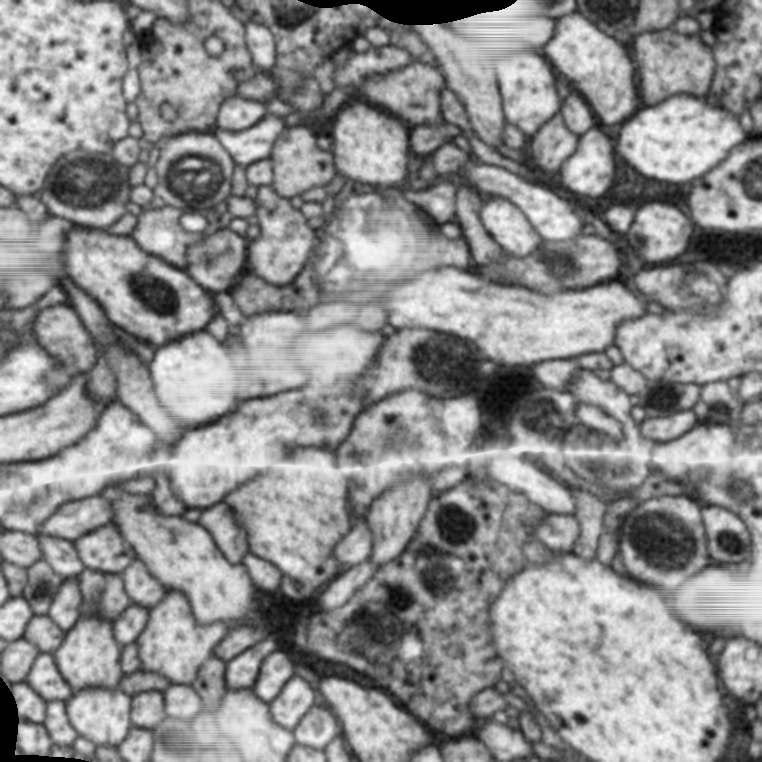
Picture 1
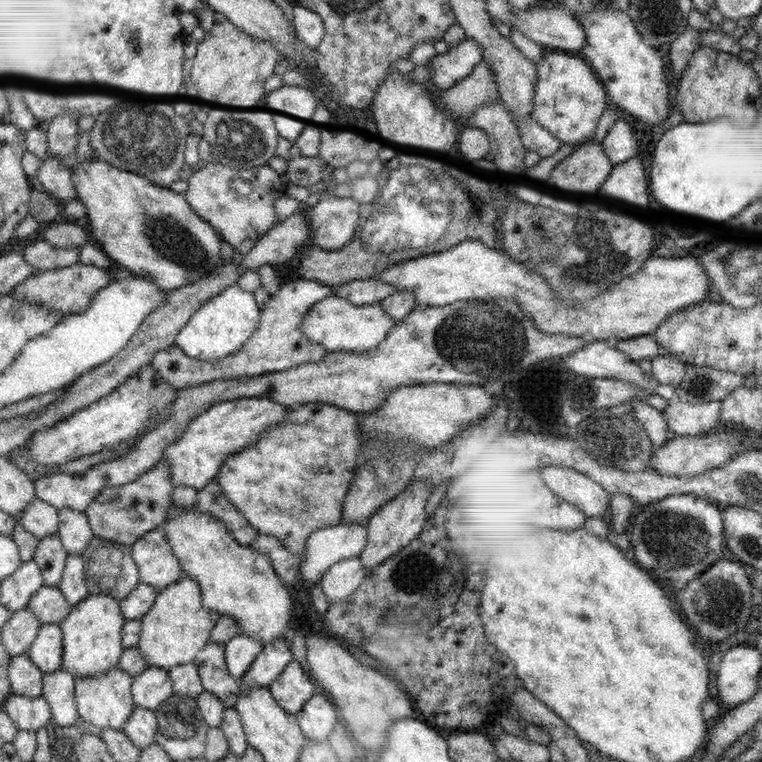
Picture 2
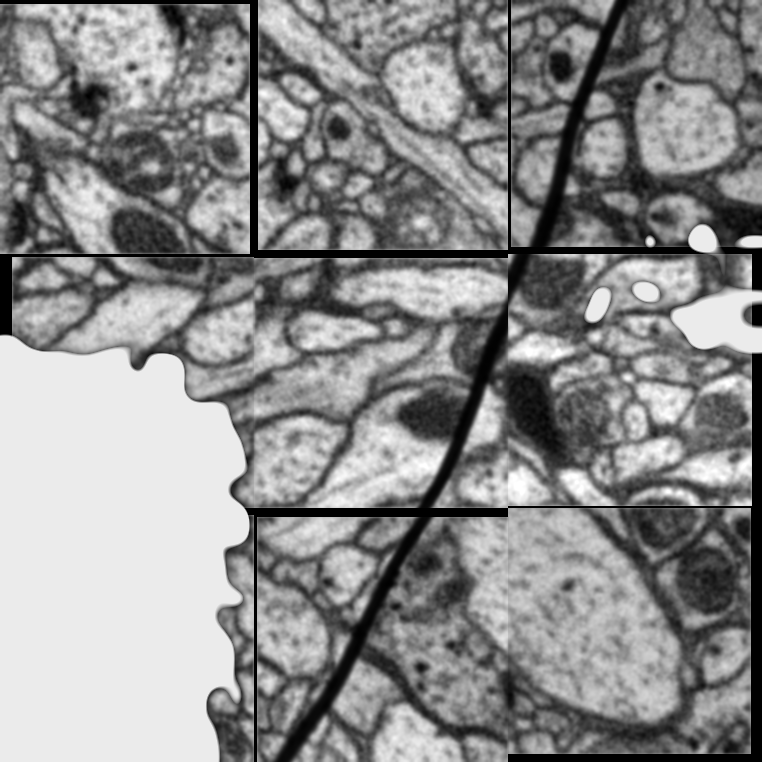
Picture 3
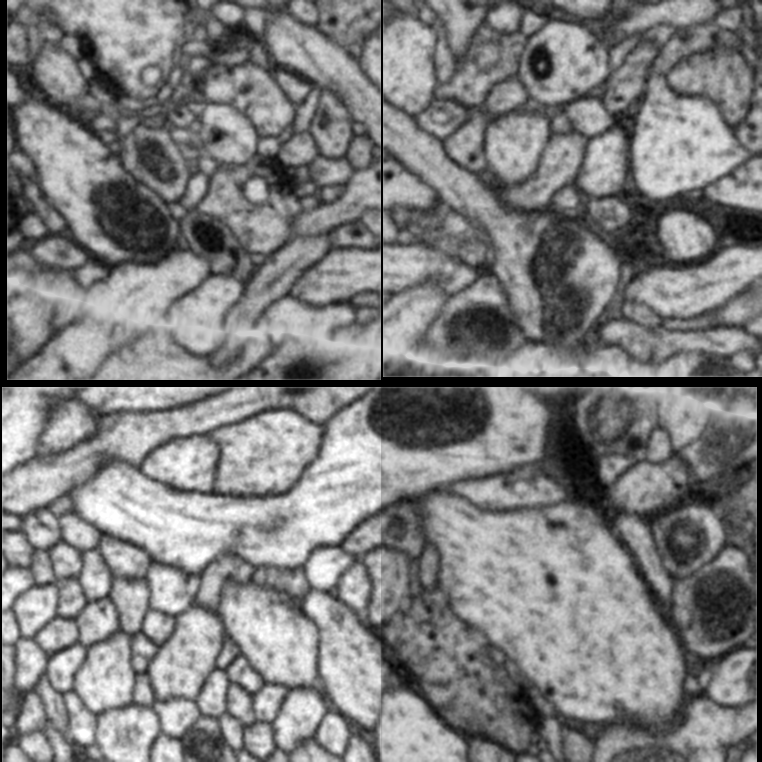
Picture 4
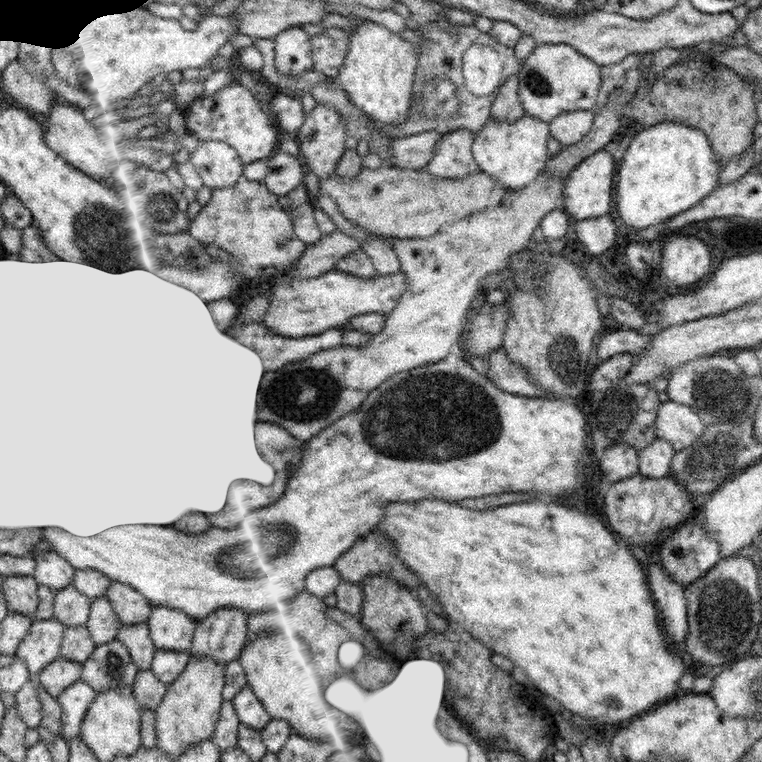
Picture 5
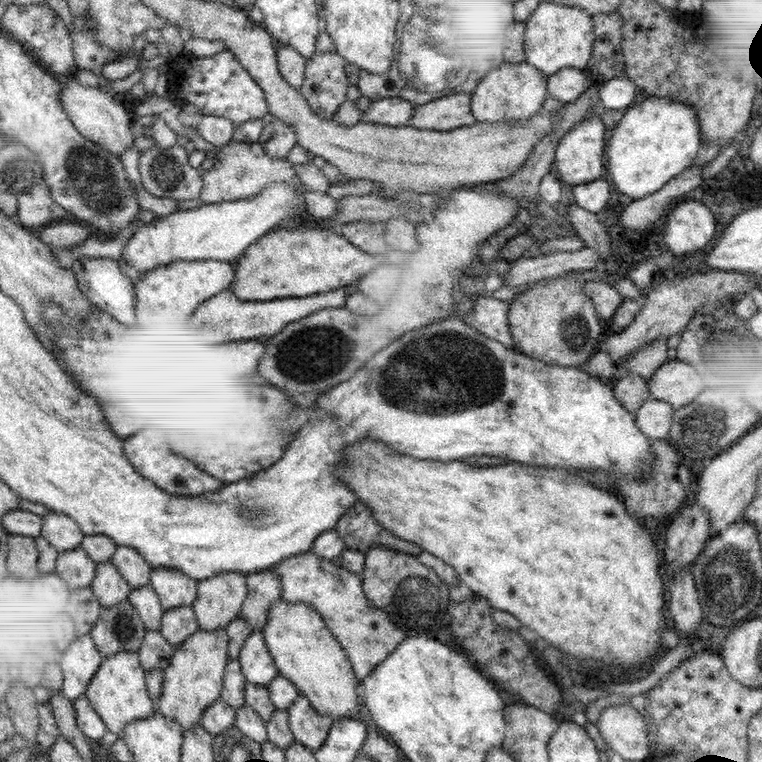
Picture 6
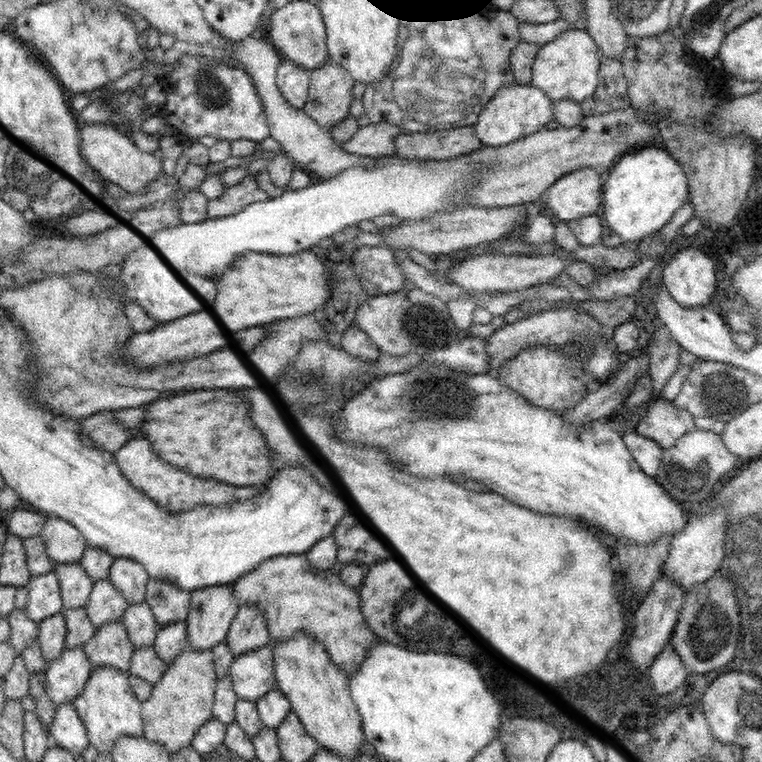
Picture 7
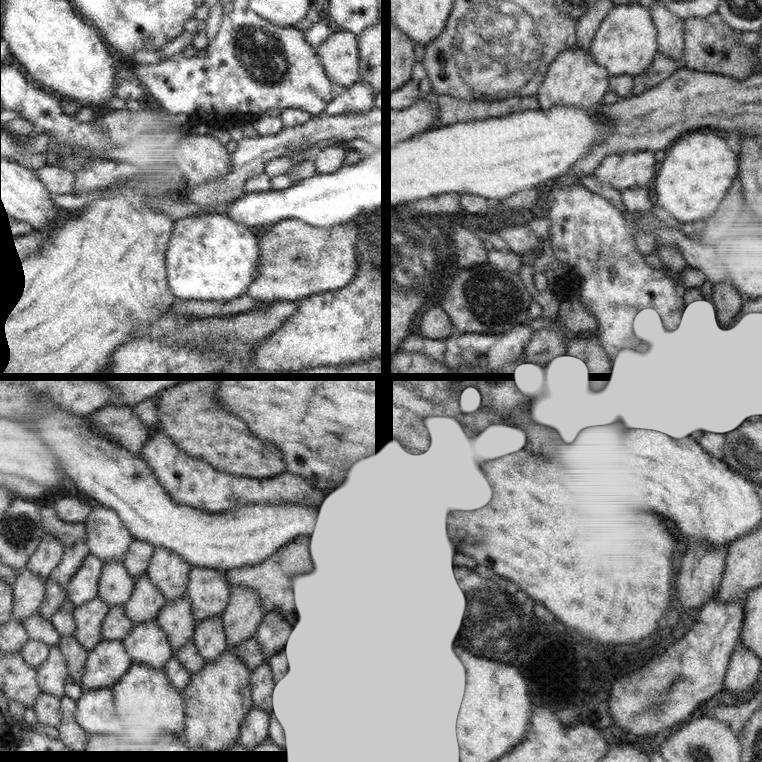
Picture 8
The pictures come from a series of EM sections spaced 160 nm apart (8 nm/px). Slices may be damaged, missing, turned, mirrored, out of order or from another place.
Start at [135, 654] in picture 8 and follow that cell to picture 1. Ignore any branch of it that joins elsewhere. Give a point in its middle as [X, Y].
[67, 611]

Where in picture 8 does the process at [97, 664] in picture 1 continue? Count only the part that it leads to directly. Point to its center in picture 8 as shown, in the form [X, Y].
[148, 704]

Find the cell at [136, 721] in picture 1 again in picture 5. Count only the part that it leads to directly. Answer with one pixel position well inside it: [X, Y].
[204, 757]

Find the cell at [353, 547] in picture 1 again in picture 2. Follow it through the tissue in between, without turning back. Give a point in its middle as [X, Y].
[326, 546]

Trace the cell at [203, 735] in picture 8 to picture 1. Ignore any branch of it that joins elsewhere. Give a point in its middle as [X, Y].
[175, 644]

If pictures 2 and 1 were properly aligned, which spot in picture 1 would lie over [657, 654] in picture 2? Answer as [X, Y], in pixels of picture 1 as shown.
[648, 659]

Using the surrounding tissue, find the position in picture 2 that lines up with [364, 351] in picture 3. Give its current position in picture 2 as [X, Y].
[352, 338]

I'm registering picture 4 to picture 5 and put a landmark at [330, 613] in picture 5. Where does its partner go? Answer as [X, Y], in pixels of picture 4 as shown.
[330, 599]

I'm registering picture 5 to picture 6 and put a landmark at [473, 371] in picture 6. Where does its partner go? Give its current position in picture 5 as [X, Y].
[469, 412]

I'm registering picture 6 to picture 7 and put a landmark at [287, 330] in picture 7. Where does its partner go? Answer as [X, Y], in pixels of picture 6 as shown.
[299, 303]

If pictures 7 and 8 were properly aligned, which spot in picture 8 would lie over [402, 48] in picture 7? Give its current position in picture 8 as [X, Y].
[461, 23]

